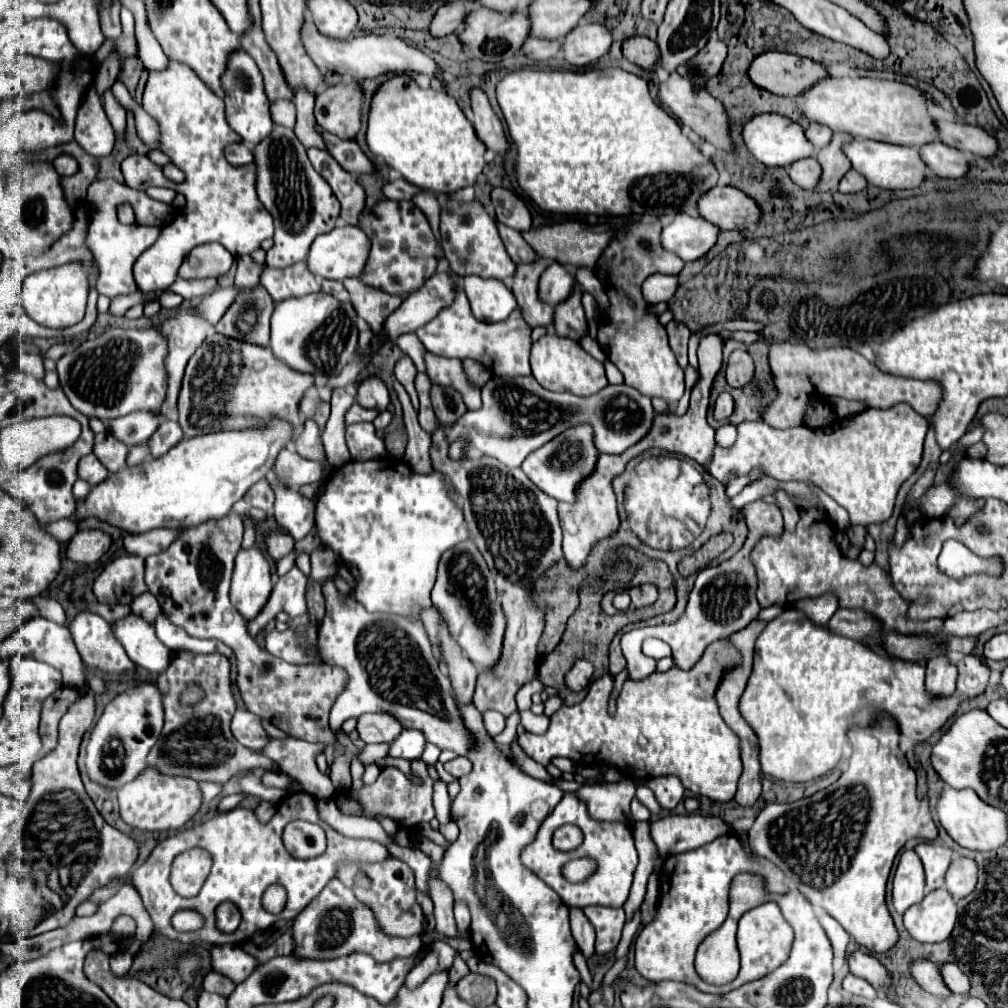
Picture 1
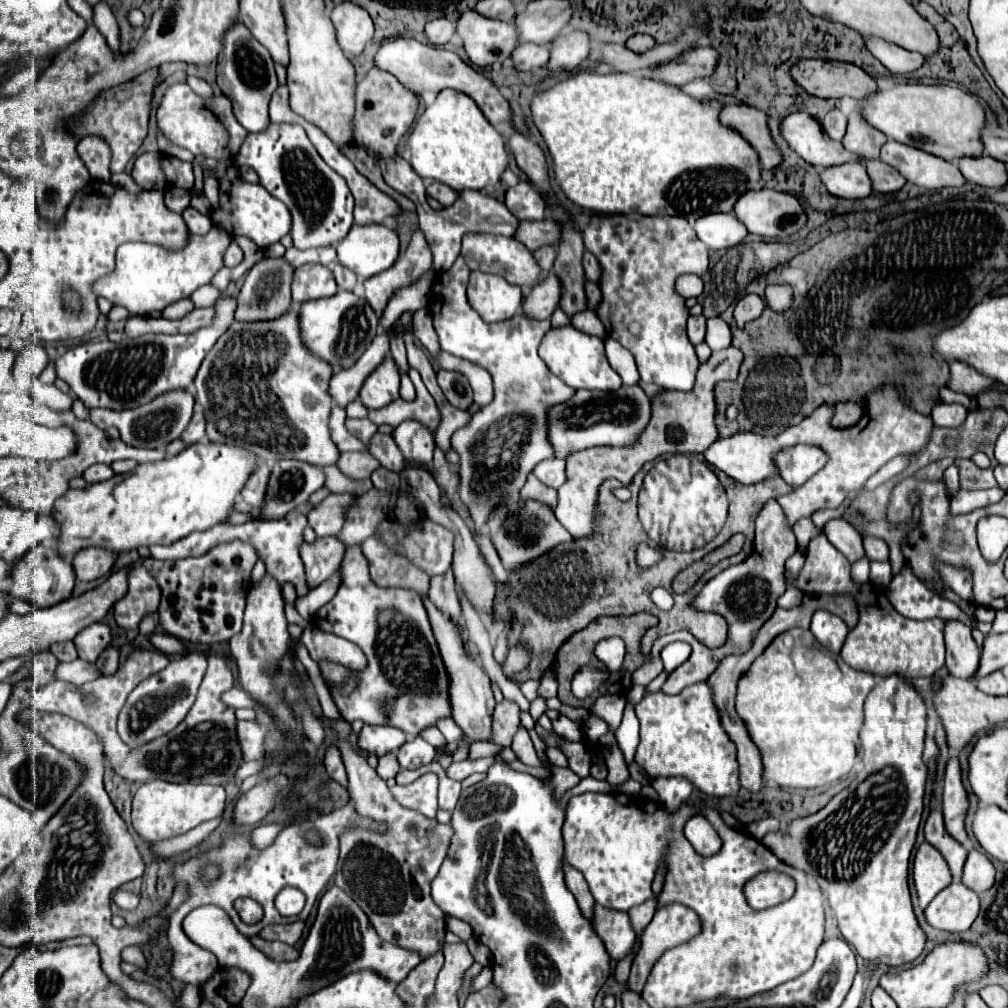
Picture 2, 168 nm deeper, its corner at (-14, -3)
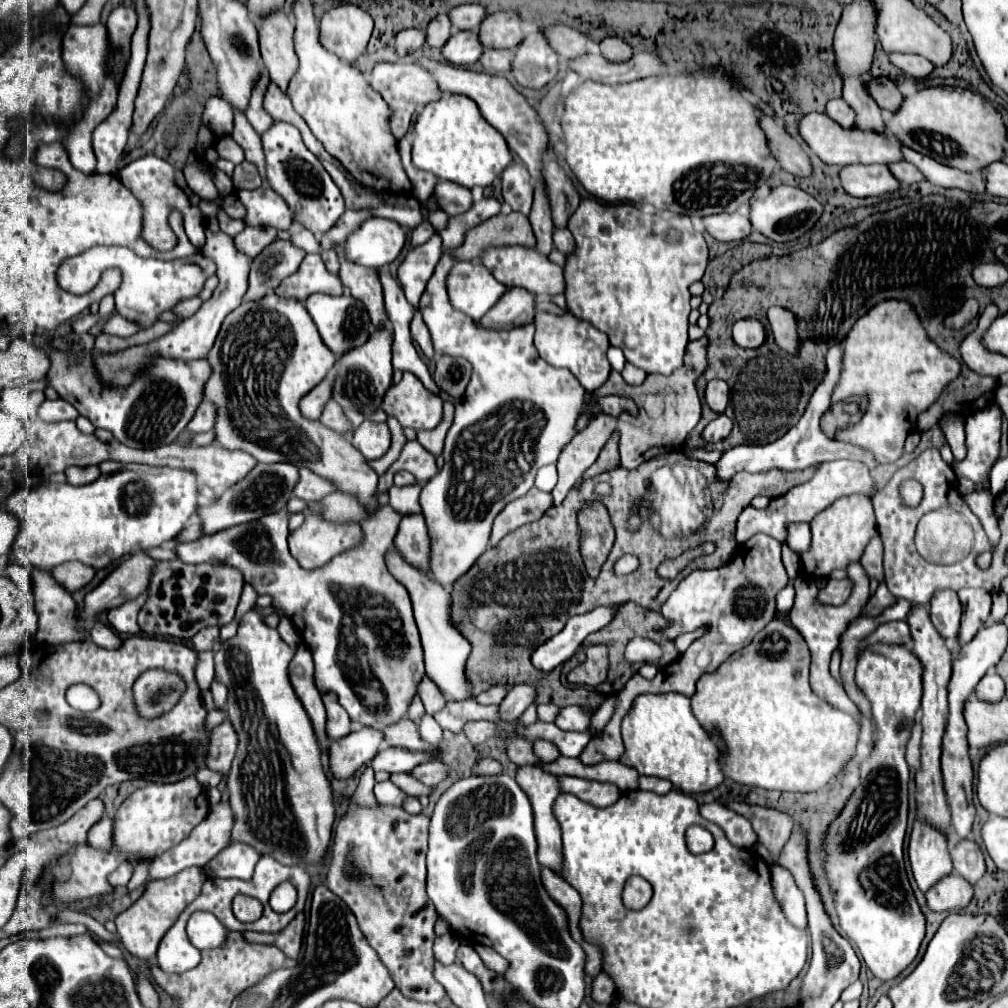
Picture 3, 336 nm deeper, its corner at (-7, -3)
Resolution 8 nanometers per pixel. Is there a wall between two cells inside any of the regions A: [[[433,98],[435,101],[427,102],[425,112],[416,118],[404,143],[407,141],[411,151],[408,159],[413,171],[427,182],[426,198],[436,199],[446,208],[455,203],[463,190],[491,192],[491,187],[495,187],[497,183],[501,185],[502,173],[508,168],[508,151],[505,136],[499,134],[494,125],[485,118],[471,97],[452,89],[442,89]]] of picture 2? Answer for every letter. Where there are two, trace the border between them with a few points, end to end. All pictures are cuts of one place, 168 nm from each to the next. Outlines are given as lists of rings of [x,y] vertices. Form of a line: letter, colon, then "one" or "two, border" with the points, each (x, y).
A: two, border (426, 181), (434, 179), (443, 182), (459, 193)

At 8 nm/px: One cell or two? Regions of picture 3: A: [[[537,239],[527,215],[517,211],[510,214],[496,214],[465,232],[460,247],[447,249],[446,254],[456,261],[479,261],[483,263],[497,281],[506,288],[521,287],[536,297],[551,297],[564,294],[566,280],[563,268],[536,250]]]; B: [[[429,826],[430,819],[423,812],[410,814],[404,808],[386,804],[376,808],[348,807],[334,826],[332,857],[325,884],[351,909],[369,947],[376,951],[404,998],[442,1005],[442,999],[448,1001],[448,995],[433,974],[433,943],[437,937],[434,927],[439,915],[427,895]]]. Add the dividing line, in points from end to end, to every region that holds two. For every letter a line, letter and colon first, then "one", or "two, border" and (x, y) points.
A: two, border (534, 248), (520, 244), (490, 247), (481, 255), (481, 259)
B: one

